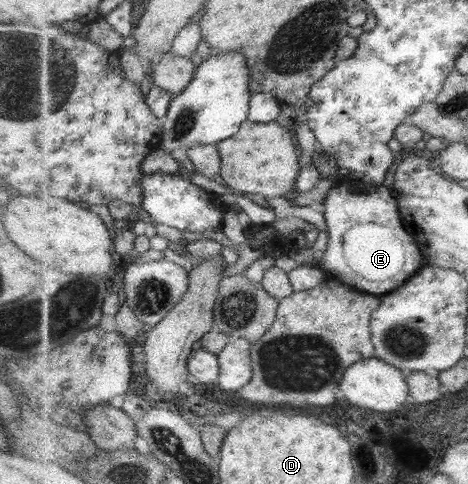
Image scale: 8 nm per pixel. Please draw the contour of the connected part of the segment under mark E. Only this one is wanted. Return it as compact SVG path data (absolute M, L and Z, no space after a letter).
M345 179L329 190L324 205L329 236L318 267L325 273L361 292L382 297L402 287L425 266L423 250L404 226L399 202L386 185L365 191Z

